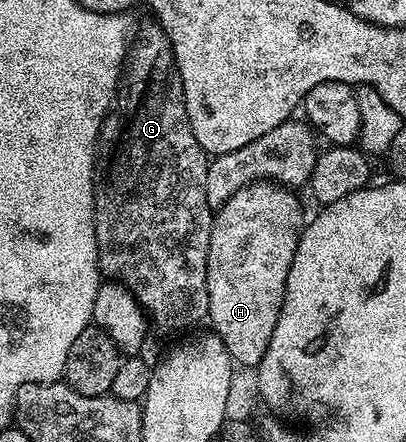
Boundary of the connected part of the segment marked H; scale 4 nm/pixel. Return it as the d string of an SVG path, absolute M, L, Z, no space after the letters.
M259 181L250 184L249 187L240 189L228 199L226 204L217 208L214 215L214 224L210 226L210 256L208 257L208 269L206 270L206 280L208 281L208 305L210 313L208 323L211 323L213 334L224 341L231 359L238 367L257 368L259 361L268 353L268 341L272 341L272 329L276 329L276 321L282 312L282 302L284 301L284 289L288 285L288 269L292 269L292 257L296 257L298 242L302 236L304 218L302 219L302 203L297 199L295 192L291 188L281 186L273 181Z

